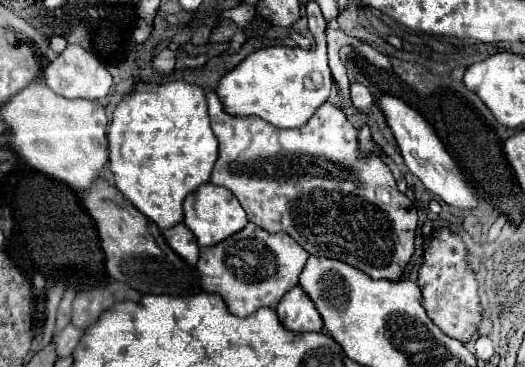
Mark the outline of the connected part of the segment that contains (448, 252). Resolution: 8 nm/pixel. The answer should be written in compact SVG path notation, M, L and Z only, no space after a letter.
M433 231L431 237L423 237L423 265L419 269L421 303L433 323L449 337L467 343L479 329L483 319L483 305L479 301L479 283L473 269L467 265L467 247L463 239L449 231Z

